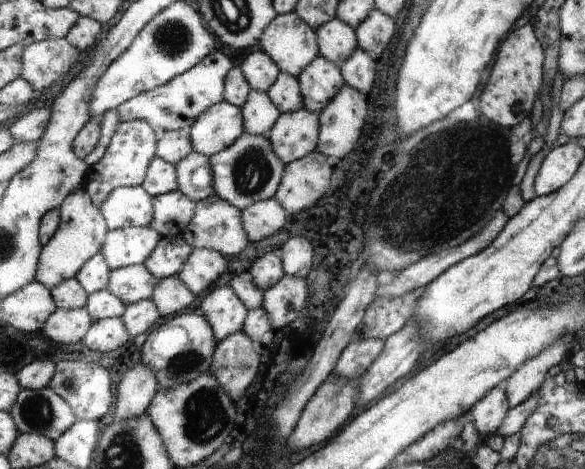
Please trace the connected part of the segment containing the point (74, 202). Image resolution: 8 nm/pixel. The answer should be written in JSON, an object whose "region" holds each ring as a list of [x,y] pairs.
{"region":[[[79,186],[65,200],[62,210],[61,228],[49,244],[44,245],[40,258],[38,280],[51,290],[62,282],[75,278],[97,254],[101,253],[110,228],[100,208],[95,206],[84,186]]]}

